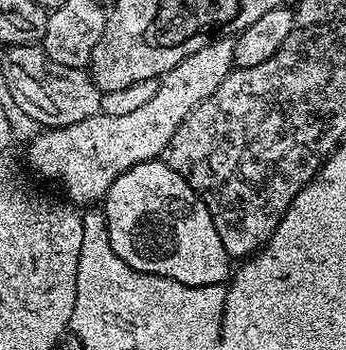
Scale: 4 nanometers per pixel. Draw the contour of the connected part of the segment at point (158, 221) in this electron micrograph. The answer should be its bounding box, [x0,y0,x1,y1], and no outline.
[101,158,233,286]

